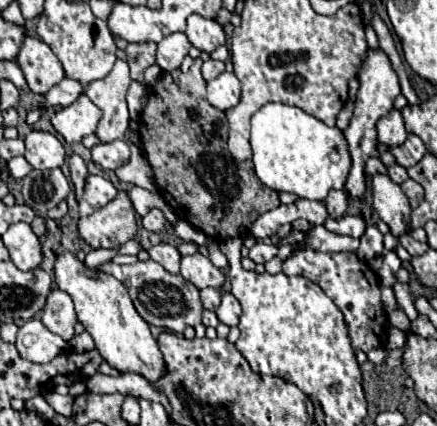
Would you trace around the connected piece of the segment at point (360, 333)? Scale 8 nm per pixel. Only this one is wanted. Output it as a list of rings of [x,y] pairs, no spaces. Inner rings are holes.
[[[313,249],[293,251],[293,255],[283,261],[283,273],[303,275],[315,281],[335,301],[335,305],[345,315],[345,323],[349,327],[349,335],[355,351],[369,351],[383,345],[387,315],[381,307],[379,279],[377,273],[355,253],[321,253]]]

